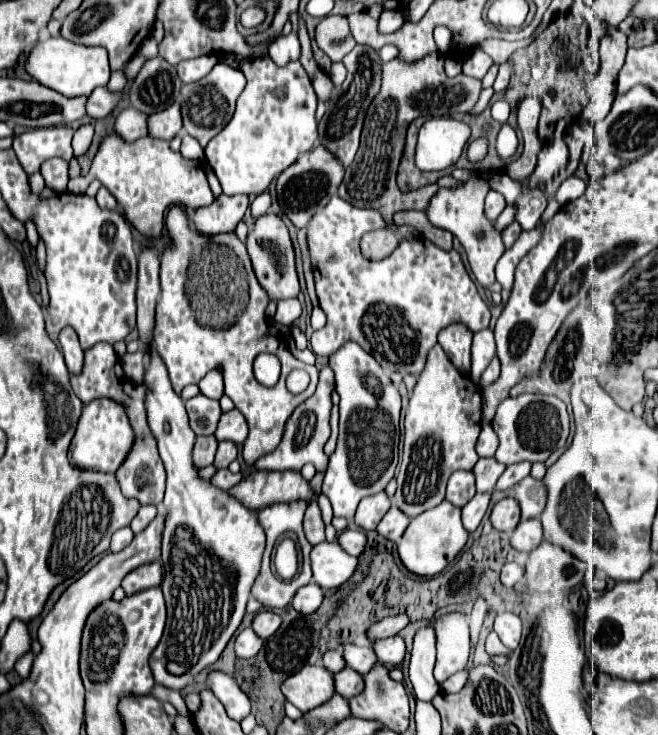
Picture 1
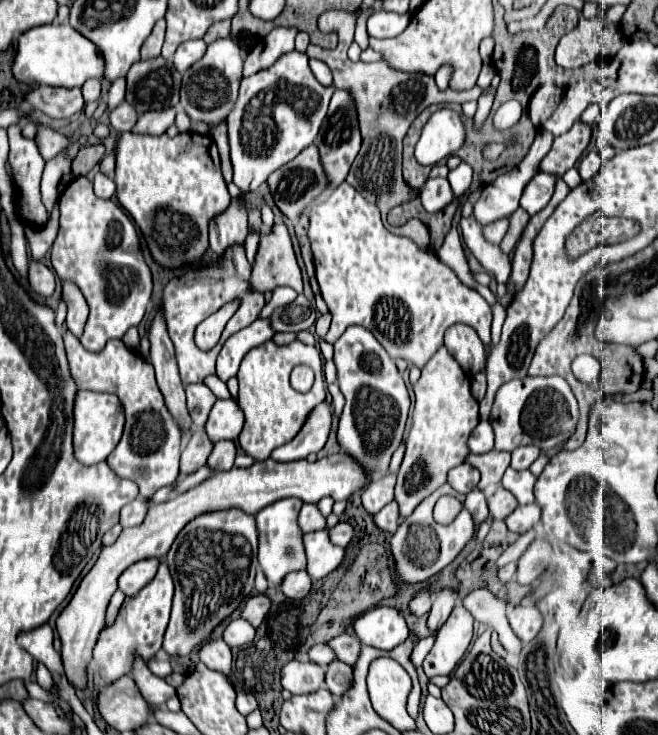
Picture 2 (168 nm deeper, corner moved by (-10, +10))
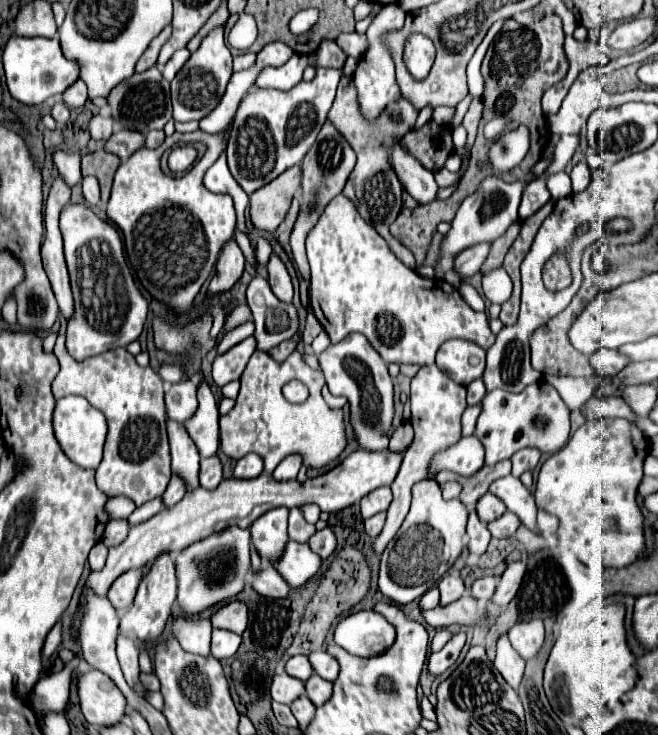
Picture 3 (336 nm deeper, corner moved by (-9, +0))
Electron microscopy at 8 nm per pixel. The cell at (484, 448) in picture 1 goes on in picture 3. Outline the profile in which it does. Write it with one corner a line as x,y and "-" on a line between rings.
474,436
460,438
458,444
452,444
440,452
434,454
428,474
434,476
434,472
450,470
460,476
472,476
484,466
484,448
474,440

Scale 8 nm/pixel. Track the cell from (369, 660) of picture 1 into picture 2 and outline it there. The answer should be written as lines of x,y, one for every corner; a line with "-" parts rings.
341,634
341,636
333,638
329,644
331,644
331,648
335,648
337,660
341,660
345,664
351,664
351,666
359,660
361,642
353,634

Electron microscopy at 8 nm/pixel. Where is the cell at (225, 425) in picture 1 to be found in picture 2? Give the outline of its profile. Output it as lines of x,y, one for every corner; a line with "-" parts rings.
217,400
209,414
205,430
213,442
237,440
243,430
243,410
239,408
237,400

